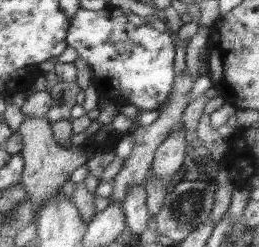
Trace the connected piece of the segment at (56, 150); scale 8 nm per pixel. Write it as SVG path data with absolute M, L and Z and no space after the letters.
M26 116L17 131L22 138L22 154L24 169L20 183L24 186L24 191L32 210L35 212L34 222L38 221L37 212L44 205L44 202L62 188L63 184L70 179L74 170L83 166L88 161L89 149L87 144L73 147L61 146L54 137L51 122L43 116Z

